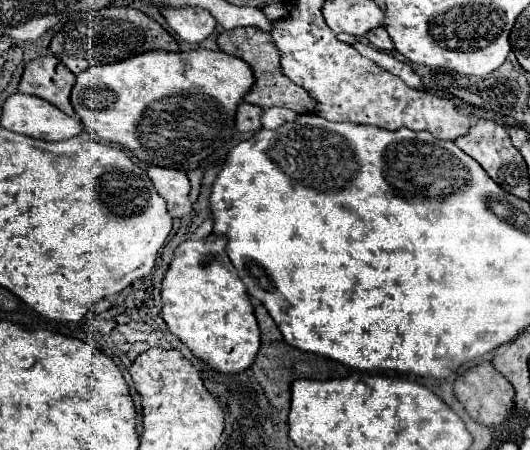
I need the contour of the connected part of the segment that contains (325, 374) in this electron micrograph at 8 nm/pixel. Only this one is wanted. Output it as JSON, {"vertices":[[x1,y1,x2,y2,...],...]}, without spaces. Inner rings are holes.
{"vertices":[[258,305,254,309,254,315,256,315,260,331,262,331,262,347,260,347,258,357,256,357,254,365,252,365,252,371,254,371,254,377,260,383,264,395,270,401,272,407,288,411,288,407,290,407,290,383,294,379,332,379,332,377,338,375,338,371,342,367,340,363,336,363,336,361,332,361,328,357,304,353,304,351,298,351,298,349,290,347,282,339,280,329,276,327,276,323,272,321,272,317,268,315,268,311,262,305],[272,349,276,349,276,351,272,351]]}

